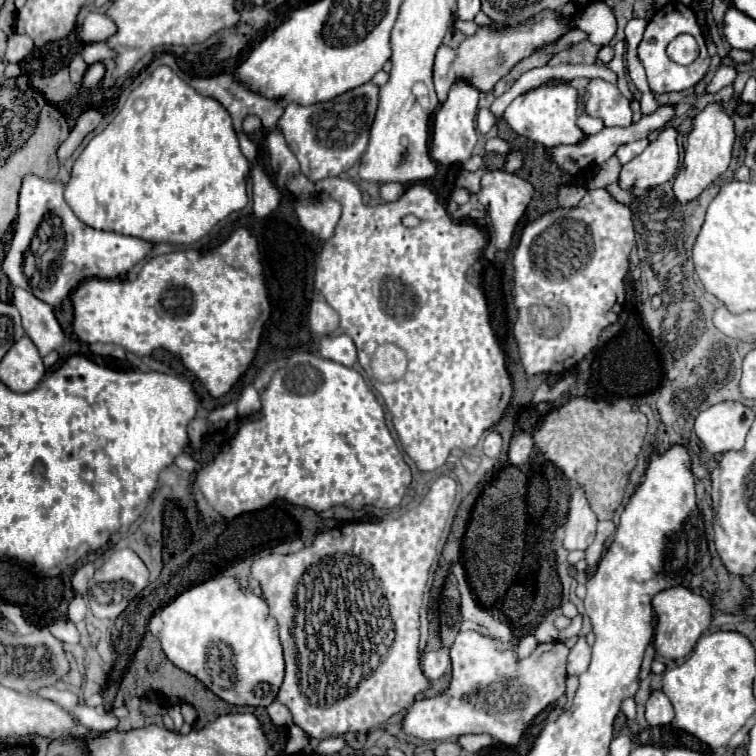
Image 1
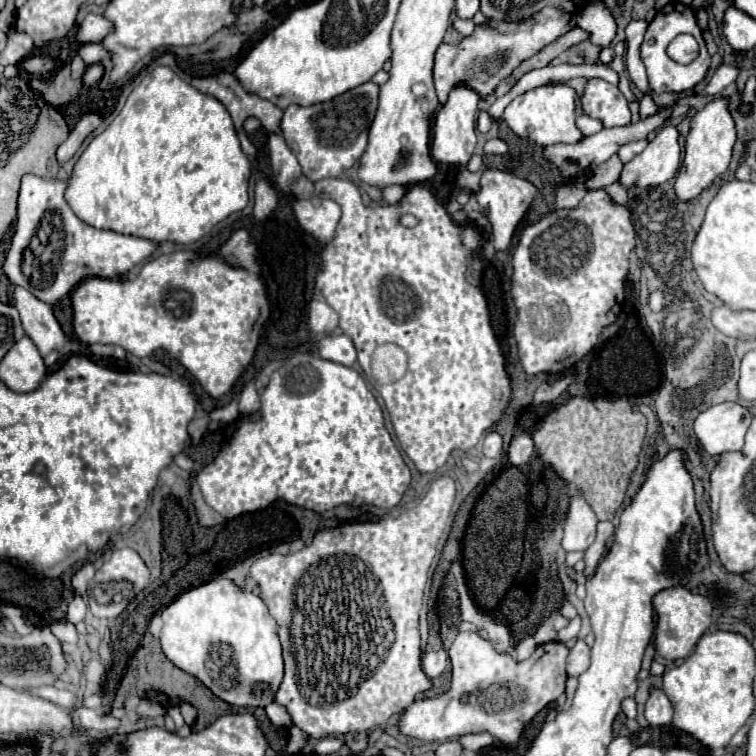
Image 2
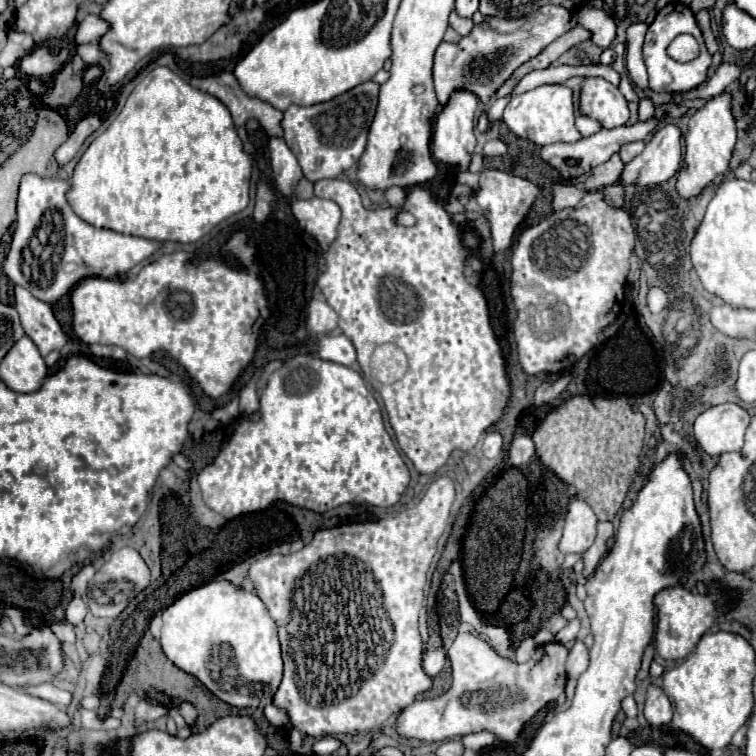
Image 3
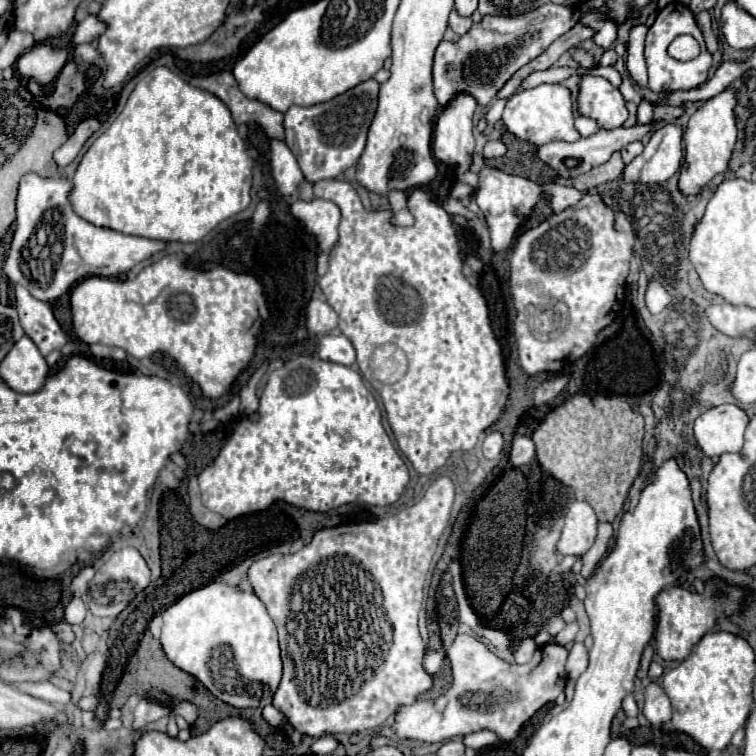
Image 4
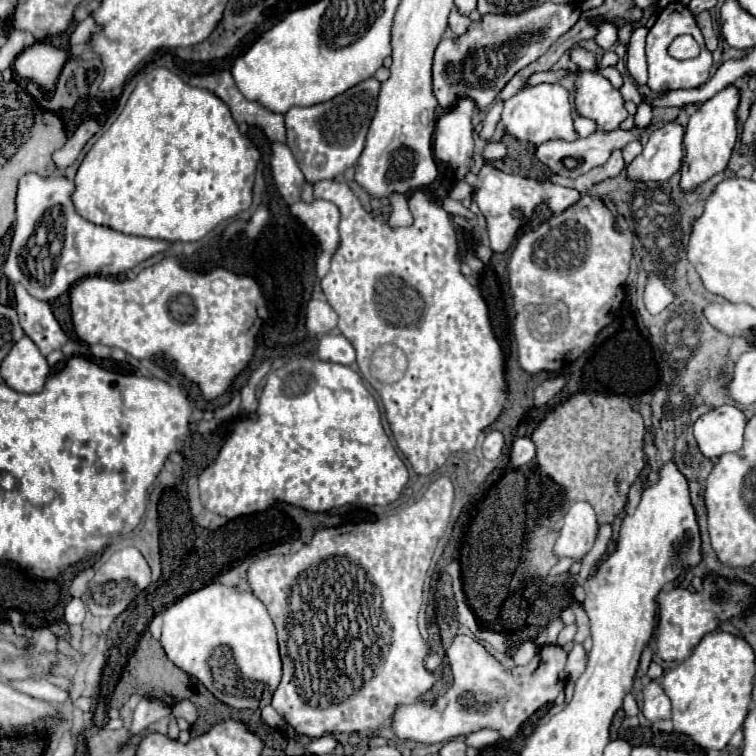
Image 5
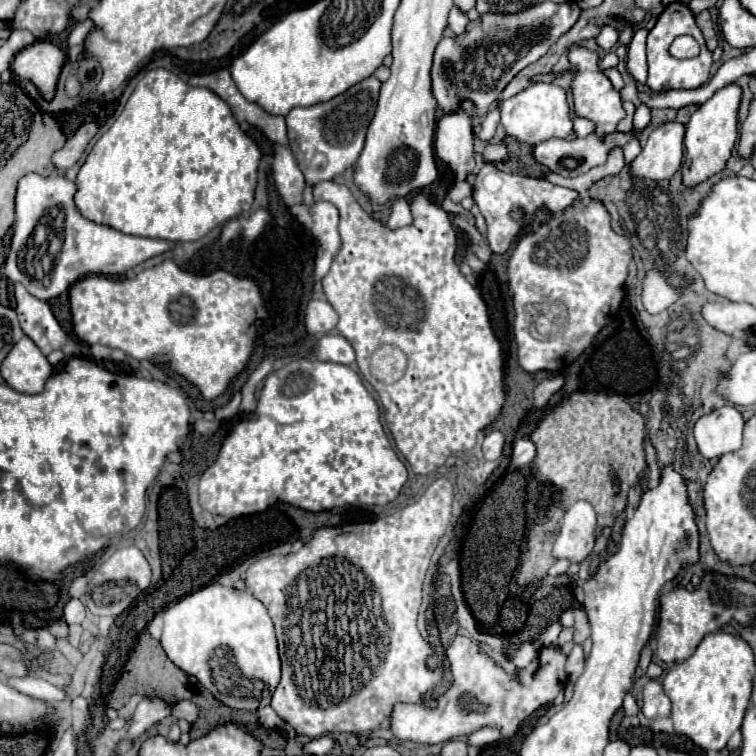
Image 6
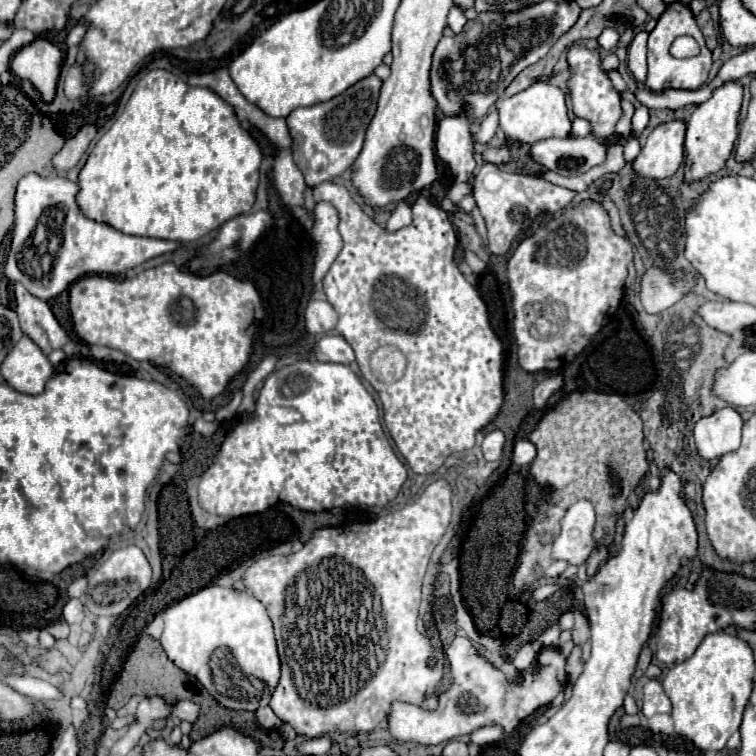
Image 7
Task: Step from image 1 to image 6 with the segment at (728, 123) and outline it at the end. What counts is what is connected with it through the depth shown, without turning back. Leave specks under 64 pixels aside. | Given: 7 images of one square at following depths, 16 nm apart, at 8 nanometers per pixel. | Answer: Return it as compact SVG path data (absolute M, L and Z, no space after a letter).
M728 84L722 90L718 90L710 100L700 104L700 108L690 116L690 122L686 124L686 136L684 136L684 146L686 146L686 158L682 168L684 188L692 188L694 184L700 184L726 168L726 162L738 140L736 124L738 124L740 98L742 98L742 90L736 84Z

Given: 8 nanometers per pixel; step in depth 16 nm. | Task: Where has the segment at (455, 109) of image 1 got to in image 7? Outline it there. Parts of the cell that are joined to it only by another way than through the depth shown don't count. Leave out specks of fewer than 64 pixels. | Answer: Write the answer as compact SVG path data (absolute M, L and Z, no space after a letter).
M470 104L456 116L444 116L436 130L436 154L454 172L458 182L468 182L474 170L474 140L470 132Z

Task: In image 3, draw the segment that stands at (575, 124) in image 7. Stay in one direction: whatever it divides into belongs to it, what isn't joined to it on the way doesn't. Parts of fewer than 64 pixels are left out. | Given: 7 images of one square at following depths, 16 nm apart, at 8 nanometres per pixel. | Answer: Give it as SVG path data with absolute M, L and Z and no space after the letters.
M578 112L576 116L576 128L580 132L598 132L602 126L598 120L590 118L590 116L584 116L584 114Z

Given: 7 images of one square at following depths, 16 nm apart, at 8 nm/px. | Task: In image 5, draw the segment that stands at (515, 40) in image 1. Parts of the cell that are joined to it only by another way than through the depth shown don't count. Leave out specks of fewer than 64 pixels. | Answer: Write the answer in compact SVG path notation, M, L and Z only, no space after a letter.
M542 4L540 8L532 8L528 12L522 12L518 16L494 16L486 14L482 16L480 22L472 22L470 30L460 36L456 42L452 40L442 40L436 48L434 54L434 68L432 68L432 78L434 78L434 96L442 108L448 108L456 96L472 96L476 100L476 106L484 112L494 98L498 98L500 88L526 64L536 60L540 54L548 50L548 46L558 40L564 32L568 32L580 18L578 8L568 8L566 4Z

